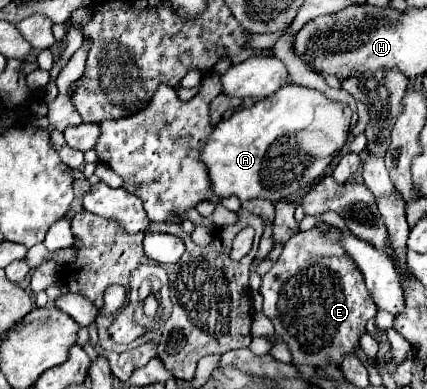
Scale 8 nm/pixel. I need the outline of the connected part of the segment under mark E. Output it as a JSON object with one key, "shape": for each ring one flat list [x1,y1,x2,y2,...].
{"shape":[[316,230,298,232,292,236,270,272,262,276,260,294,264,296,262,312,272,320,276,334,288,344,294,364,318,368,326,362,340,364,340,360,354,352,360,336,366,332,366,322,376,316,376,304,364,286,364,278,348,254,334,238,316,238]]}

